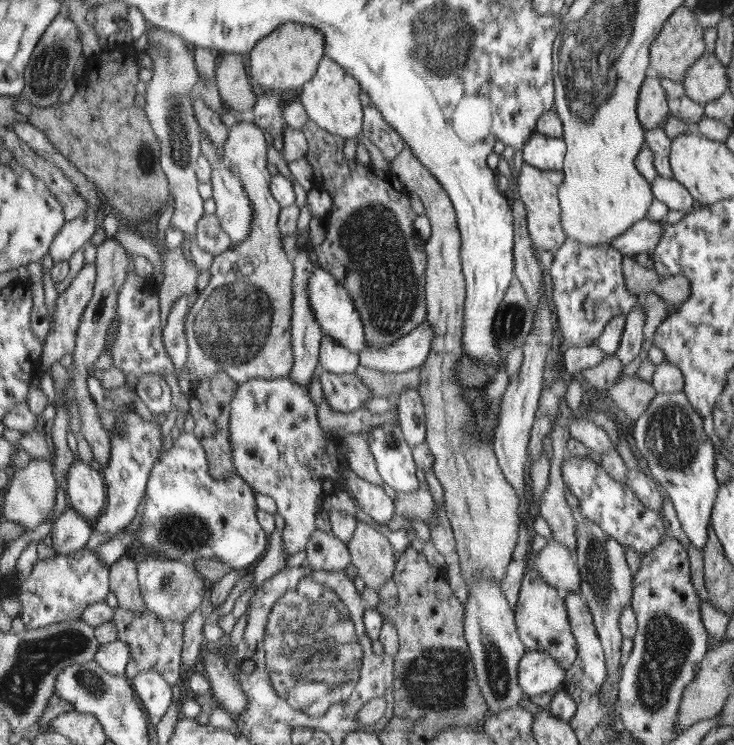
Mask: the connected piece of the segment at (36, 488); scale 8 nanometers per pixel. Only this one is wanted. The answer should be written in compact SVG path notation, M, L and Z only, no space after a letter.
M46 458L31 459L29 464L15 470L12 480L2 491L1 499L4 502L4 516L10 523L19 523L27 531L32 531L50 514L56 503L56 491L58 482L52 472L53 462Z

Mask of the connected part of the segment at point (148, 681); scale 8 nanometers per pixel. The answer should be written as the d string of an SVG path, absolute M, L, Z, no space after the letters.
M152 669L132 677L132 686L135 687L140 702L143 702L144 710L148 710L148 718L152 718L152 725L155 727L172 702L172 690L168 683L160 672Z

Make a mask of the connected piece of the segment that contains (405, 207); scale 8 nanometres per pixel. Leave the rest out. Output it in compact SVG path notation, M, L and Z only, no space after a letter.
M309 118L301 131L307 140L308 148L304 157L312 165L315 188L327 192L332 198L332 208L326 214L326 238L314 248L316 264L331 272L350 292L362 316L367 343L372 347L386 347L423 325L427 319L427 255L424 248L414 242L412 224L417 214L410 208L411 198L408 198L403 183L392 172L358 166L354 160L350 164L350 160L346 160L342 154L344 140L340 135L332 136Z

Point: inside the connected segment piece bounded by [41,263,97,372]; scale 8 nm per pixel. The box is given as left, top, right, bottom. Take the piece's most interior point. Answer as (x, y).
(70, 306)

